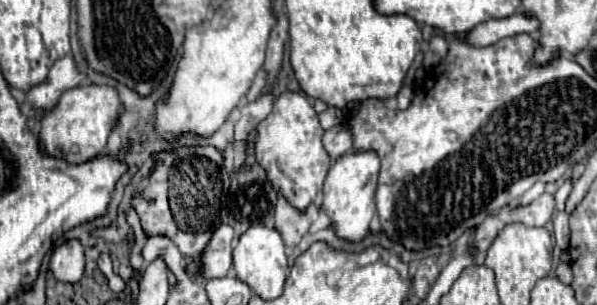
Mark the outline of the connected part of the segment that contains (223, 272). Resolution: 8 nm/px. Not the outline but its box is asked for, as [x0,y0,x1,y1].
[202,224,236,280]

